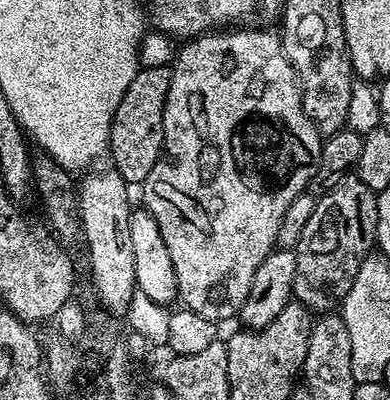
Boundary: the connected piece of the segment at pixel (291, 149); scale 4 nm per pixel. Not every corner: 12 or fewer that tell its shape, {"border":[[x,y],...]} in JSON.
{"border":[[275,30],[187,40],[140,186],[237,318],[324,140]]}

